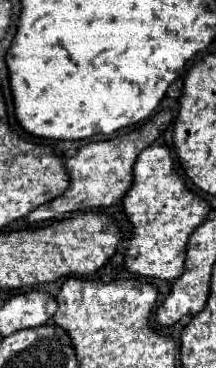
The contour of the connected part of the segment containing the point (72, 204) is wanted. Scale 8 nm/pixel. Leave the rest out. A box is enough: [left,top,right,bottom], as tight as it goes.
[25,113,173,223]

